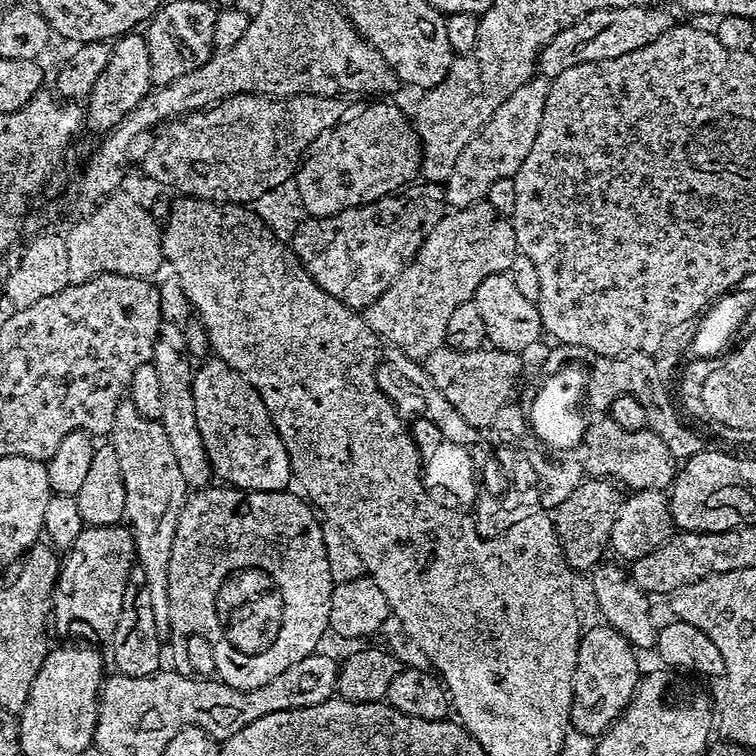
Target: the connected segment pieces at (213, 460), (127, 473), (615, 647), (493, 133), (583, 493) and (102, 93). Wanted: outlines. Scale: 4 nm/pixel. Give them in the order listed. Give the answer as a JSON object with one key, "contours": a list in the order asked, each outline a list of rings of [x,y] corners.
{"contours":[[[[212,358],[204,363],[208,362],[195,369],[192,393],[198,430],[213,473],[246,492],[285,491],[294,480],[290,458],[260,393],[223,360]]],[[[125,398],[121,400],[114,414],[110,443],[114,454],[118,454],[118,470],[122,470],[124,483],[124,516],[132,530],[136,547],[135,563],[146,573],[146,582],[150,590],[150,606],[154,606],[154,623],[158,626],[158,634],[164,638],[173,631],[172,605],[168,593],[170,582],[170,550],[174,550],[174,534],[178,530],[178,518],[184,501],[190,495],[190,486],[182,478],[182,470],[174,458],[174,450],[170,447],[170,438],[166,438],[166,430],[159,420],[151,420],[138,412],[138,406]]],[[[597,622],[593,628],[585,627],[581,631],[574,666],[570,721],[571,727],[575,731],[577,728],[581,737],[599,737],[624,712],[642,675],[635,655],[632,644],[608,624]]],[[[533,78],[524,84],[486,122],[486,126],[480,129],[475,138],[458,154],[458,162],[454,162],[454,171],[450,178],[444,181],[444,199],[453,209],[465,208],[471,204],[479,204],[487,197],[490,186],[494,186],[497,178],[515,177],[517,170],[526,162],[526,154],[530,154],[530,146],[534,146],[534,138],[538,138],[538,126],[542,126],[542,114],[546,110],[546,98],[548,97],[549,81],[544,78]]],[[[584,478],[568,498],[563,499],[562,504],[551,513],[552,525],[558,534],[558,542],[562,546],[562,554],[566,558],[569,569],[573,573],[587,573],[605,559],[604,551],[610,548],[612,531],[614,530],[614,518],[618,514],[622,503],[621,489],[613,481],[607,478]]],[[[139,31],[125,32],[112,44],[110,62],[102,74],[98,74],[98,82],[94,82],[91,92],[87,93],[86,124],[94,131],[107,134],[116,128],[125,116],[131,113],[138,102],[152,91],[154,85],[150,78],[150,56],[148,41]]]]}

